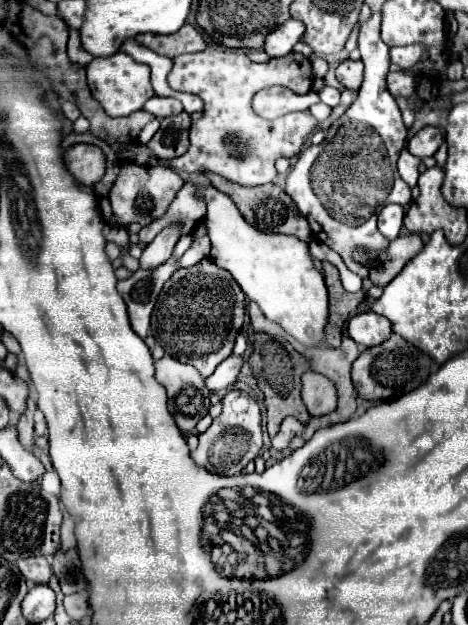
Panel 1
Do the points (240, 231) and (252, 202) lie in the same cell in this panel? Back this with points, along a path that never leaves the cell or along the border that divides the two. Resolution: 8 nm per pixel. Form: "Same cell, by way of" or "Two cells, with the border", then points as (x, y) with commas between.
Two cells, with the border (211, 185), (229, 196), (243, 215), (244, 221), (247, 221), (257, 230), (264, 233), (296, 236), (299, 240), (309, 243)

